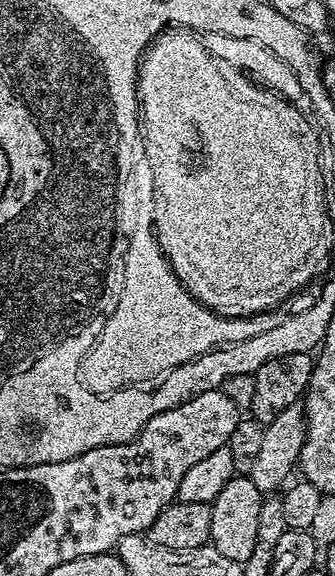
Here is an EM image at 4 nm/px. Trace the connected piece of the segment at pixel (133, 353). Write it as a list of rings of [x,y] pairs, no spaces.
[[[145,235],[129,238],[127,249],[134,253],[125,253],[122,269],[122,287],[118,295],[113,315],[106,318],[101,334],[94,345],[86,352],[79,369],[79,380],[95,395],[109,395],[118,389],[142,385],[146,380],[155,380],[176,366],[186,364],[210,351],[228,345],[236,345],[255,333],[271,329],[271,326],[283,322],[287,306],[281,304],[273,309],[263,310],[250,317],[222,317],[197,300],[187,291],[169,270],[168,263],[155,249],[156,243]]]

